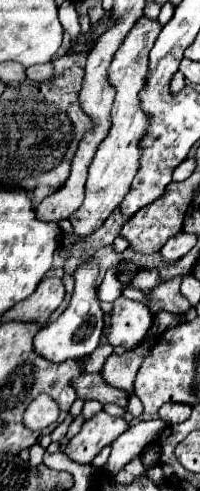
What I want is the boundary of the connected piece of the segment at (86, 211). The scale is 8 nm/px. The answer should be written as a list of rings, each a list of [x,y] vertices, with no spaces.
[[[145,16],[139,18],[139,22],[129,30],[127,38],[123,40],[123,44],[119,46],[109,72],[107,72],[107,80],[109,84],[115,88],[115,100],[113,100],[113,108],[111,108],[111,128],[107,138],[99,144],[99,150],[89,166],[89,178],[87,178],[87,188],[85,188],[85,200],[83,204],[69,216],[69,222],[73,226],[73,232],[69,236],[63,236],[61,242],[61,250],[59,252],[63,258],[69,256],[69,250],[81,242],[87,240],[97,228],[101,228],[101,224],[109,218],[109,214],[119,206],[119,202],[125,198],[125,194],[129,192],[131,180],[137,174],[139,168],[139,138],[143,138],[145,134],[145,126],[147,126],[147,118],[145,114],[139,110],[139,90],[143,88],[145,82],[145,74],[147,74],[147,54],[155,42],[155,34],[159,34],[161,24],[157,20],[149,20]]]

